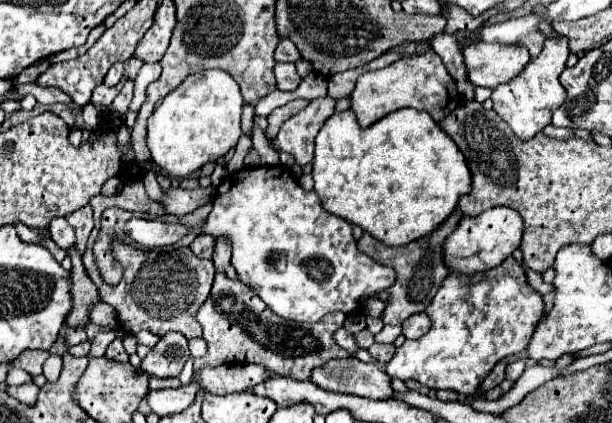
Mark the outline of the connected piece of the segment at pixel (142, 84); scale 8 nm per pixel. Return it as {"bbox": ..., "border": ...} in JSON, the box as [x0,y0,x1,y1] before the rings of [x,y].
{"bbox":[129,63,161,111],"border":[[[145,63],[139,69],[139,73],[135,77],[135,93],[133,93],[133,101],[131,101],[129,109],[133,109],[133,111],[139,111],[141,109],[141,105],[147,99],[147,85],[153,83],[159,75],[161,75],[161,65],[159,63],[155,63],[155,65]]]}

